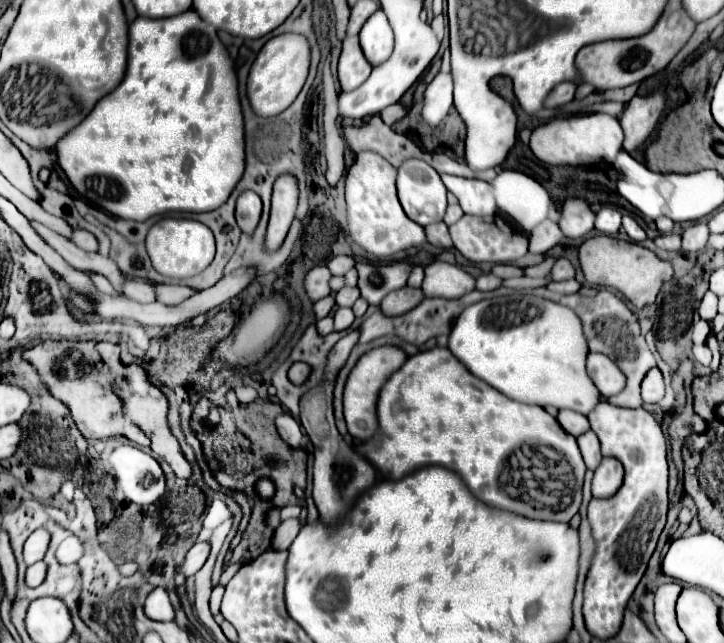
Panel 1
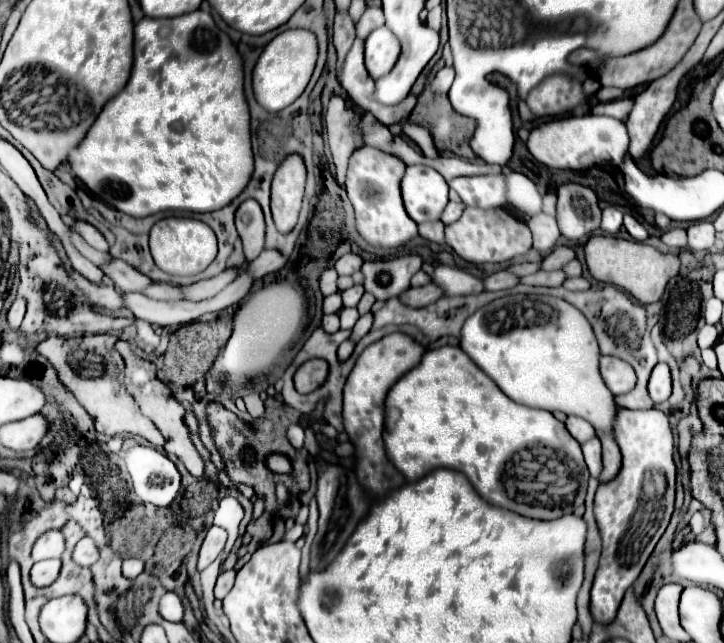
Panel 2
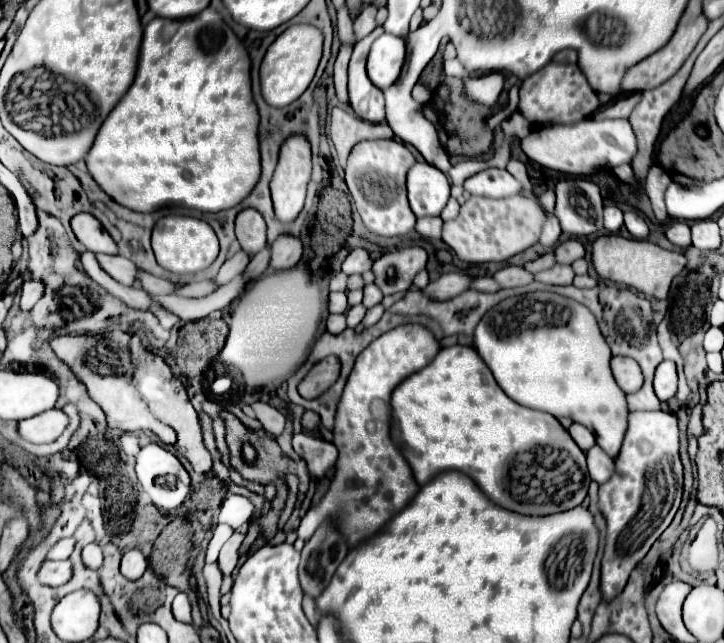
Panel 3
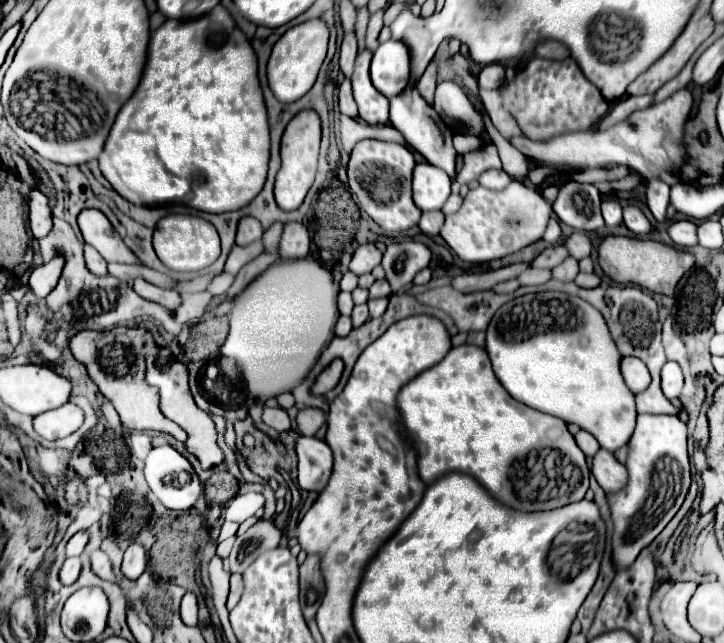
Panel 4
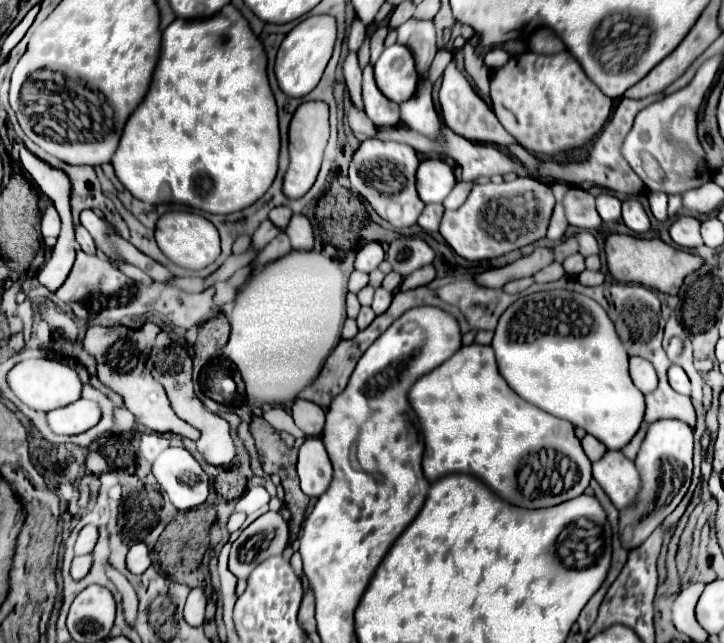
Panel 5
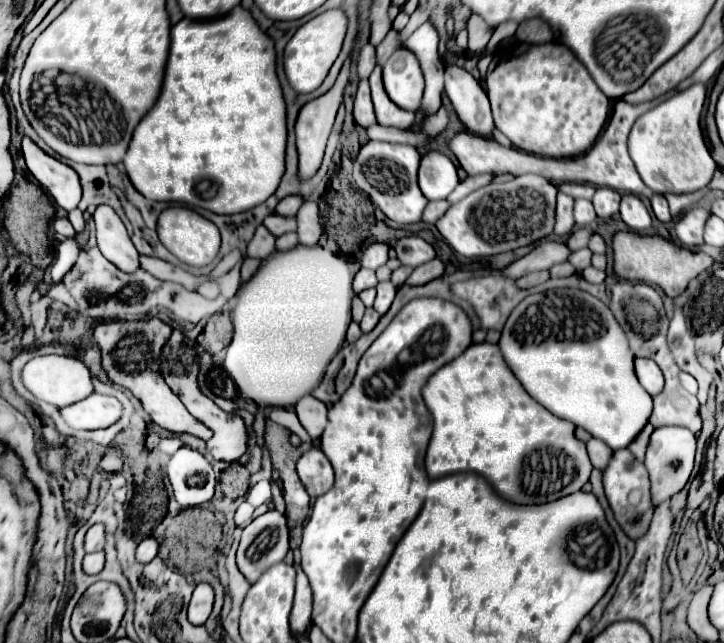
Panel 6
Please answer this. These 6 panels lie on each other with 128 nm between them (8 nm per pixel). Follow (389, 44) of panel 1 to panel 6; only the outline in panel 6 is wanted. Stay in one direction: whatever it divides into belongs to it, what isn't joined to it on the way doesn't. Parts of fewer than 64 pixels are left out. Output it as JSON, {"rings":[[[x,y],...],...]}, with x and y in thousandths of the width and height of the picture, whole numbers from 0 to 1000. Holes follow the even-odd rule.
{"rings":[[[552,75],[530,103],[530,137],[547,165],[575,174],[586,146],[586,118],[575,87]]]}

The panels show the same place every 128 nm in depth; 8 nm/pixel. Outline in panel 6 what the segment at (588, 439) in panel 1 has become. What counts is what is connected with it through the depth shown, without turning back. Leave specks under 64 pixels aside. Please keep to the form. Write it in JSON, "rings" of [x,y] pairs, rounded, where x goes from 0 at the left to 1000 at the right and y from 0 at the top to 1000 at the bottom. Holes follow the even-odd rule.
{"rings":[[[851,700],[840,728],[834,731],[834,762],[848,796],[851,812],[865,827],[867,837],[881,840],[895,827],[901,809],[901,778],[898,778],[898,747],[887,719],[881,719],[870,700]]]}

